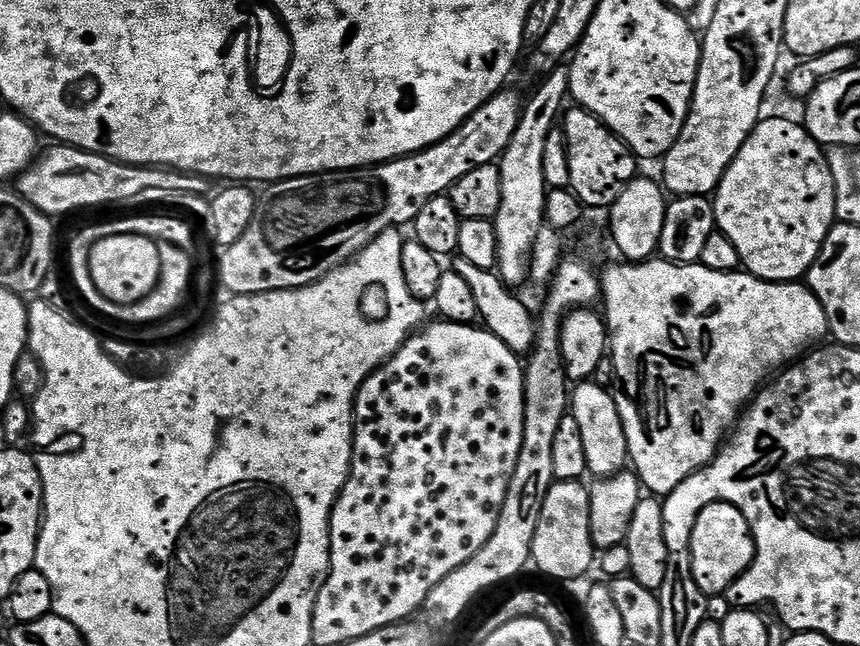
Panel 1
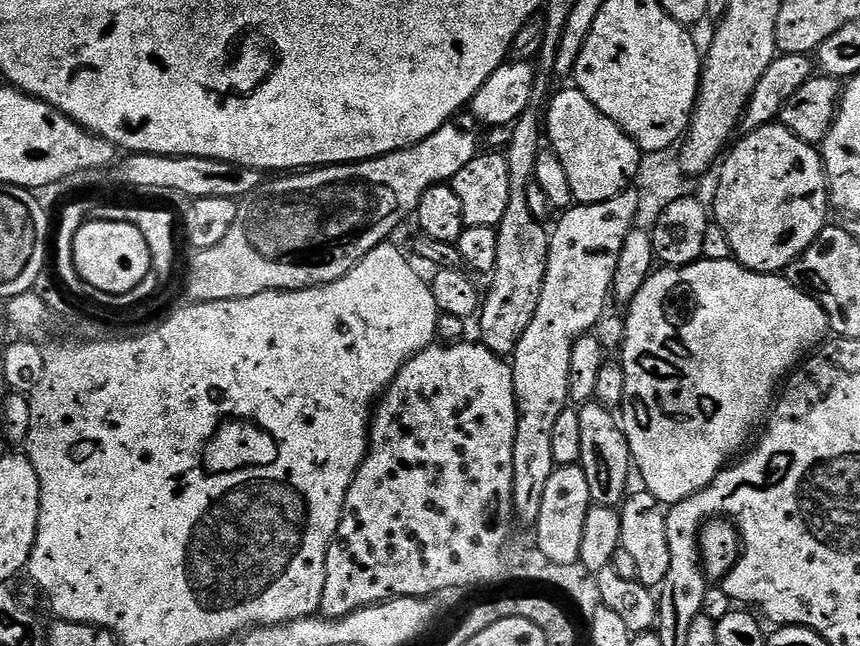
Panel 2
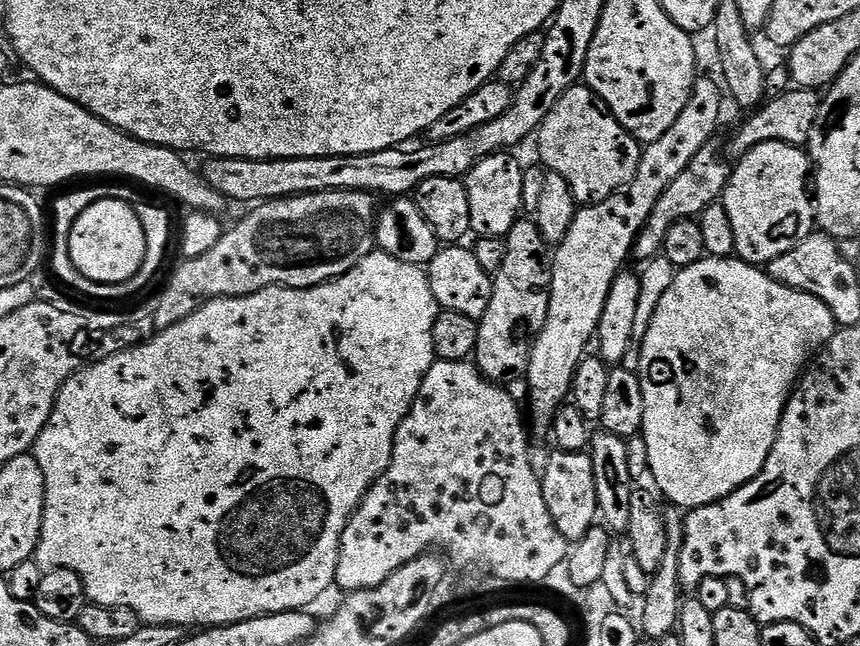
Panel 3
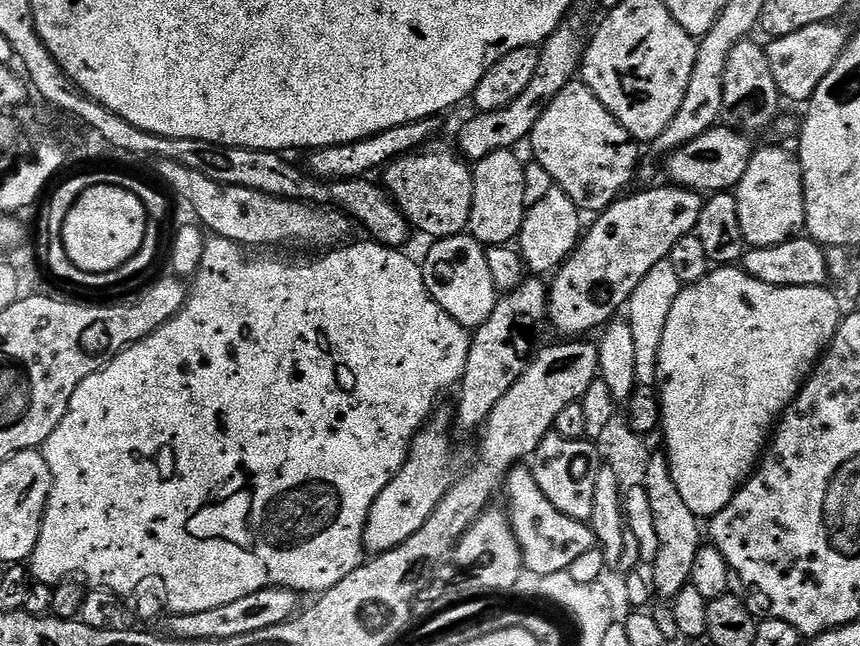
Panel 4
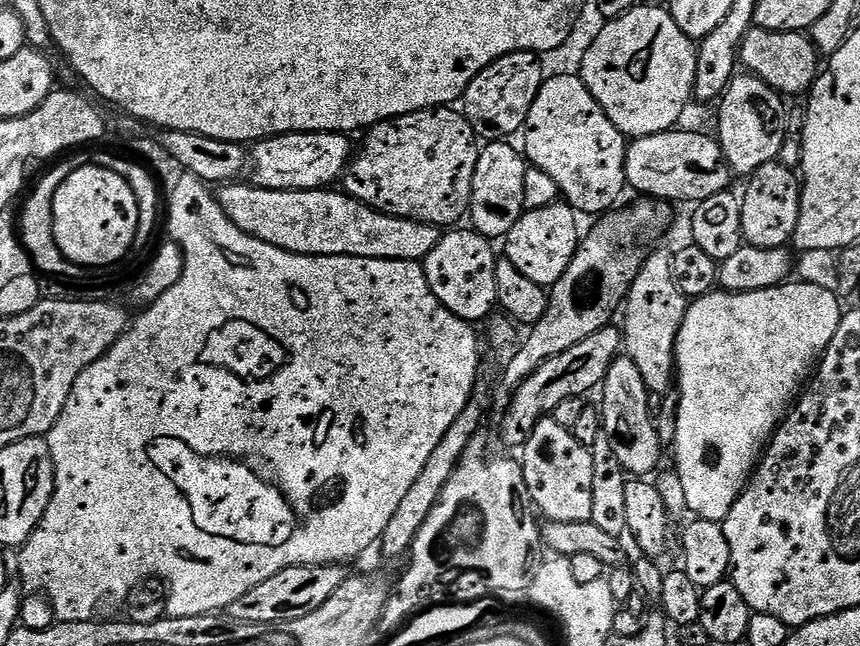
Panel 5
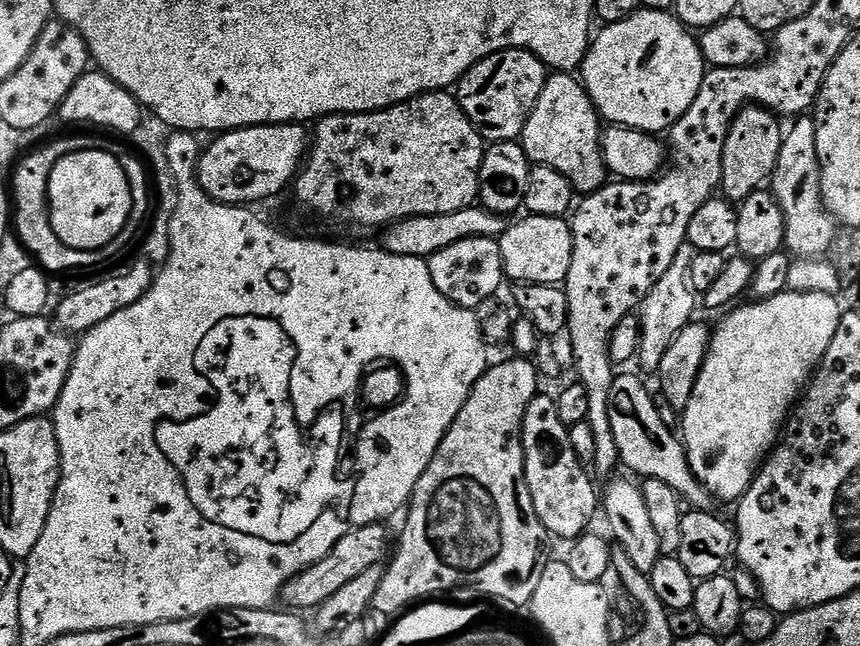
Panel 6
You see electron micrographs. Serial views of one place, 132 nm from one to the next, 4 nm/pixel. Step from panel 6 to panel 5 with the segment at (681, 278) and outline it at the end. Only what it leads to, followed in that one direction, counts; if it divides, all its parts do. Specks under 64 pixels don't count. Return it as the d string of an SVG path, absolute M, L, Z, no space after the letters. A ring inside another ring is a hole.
M653 251L640 267L622 305L622 348L638 366L649 392L665 397L673 391L676 339L689 303L689 297L674 286L671 255Z

